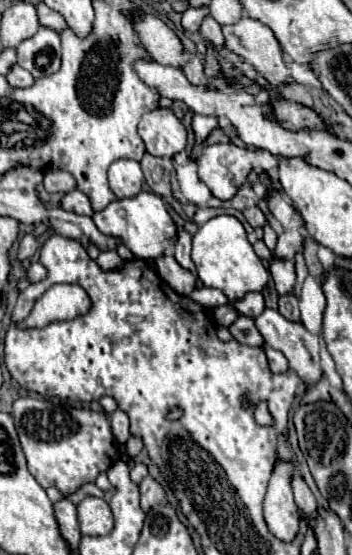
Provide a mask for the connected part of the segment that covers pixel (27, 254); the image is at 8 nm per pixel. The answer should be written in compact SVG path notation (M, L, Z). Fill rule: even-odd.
M25 235L19 243L19 259L25 261L25 259L31 259L35 253L39 251L39 241L35 235Z

